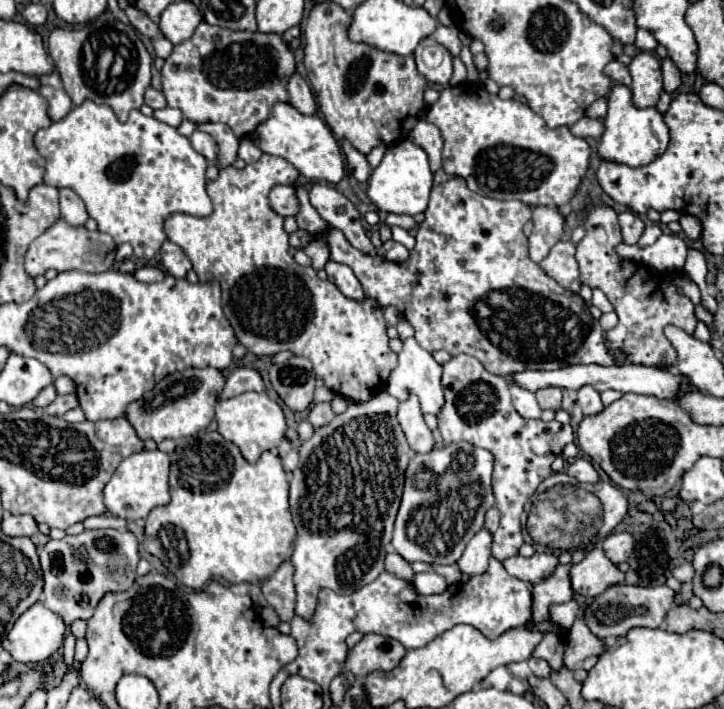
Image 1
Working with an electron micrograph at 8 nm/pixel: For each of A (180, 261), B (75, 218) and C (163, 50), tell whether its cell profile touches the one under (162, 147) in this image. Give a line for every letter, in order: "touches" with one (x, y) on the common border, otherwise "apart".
A: touches (161, 246)
B: touches (79, 197)
C: apart

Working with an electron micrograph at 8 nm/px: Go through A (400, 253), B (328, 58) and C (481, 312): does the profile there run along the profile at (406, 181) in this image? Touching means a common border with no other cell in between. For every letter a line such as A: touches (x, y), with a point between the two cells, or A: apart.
A: apart
B: touches (398, 141)
C: touches (428, 199)

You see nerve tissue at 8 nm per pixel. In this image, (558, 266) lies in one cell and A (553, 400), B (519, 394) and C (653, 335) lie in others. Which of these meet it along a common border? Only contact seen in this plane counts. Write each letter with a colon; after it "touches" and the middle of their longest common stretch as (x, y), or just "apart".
A: apart
B: apart
C: touches (577, 261)

